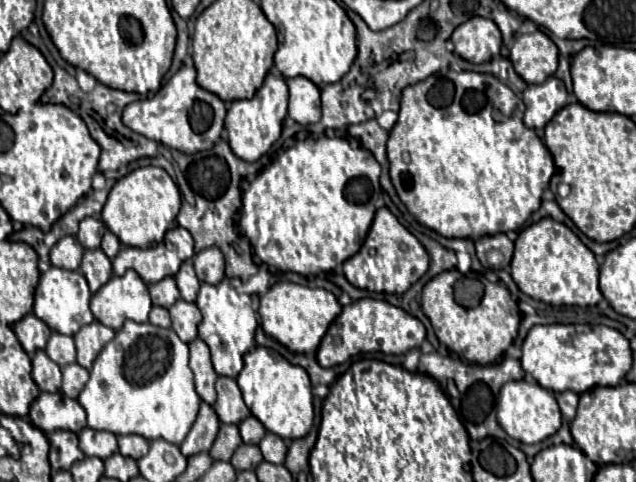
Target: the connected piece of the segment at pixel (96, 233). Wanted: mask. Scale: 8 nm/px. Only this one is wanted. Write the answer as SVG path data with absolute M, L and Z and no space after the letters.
M87 217L79 225L77 239L85 249L93 249L93 247L99 247L103 233L105 233L105 225L93 217Z

